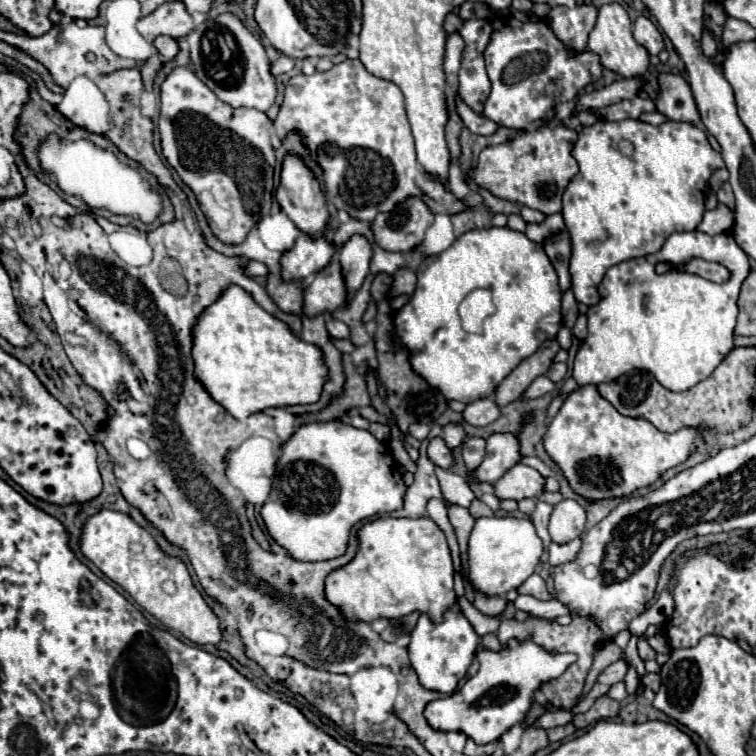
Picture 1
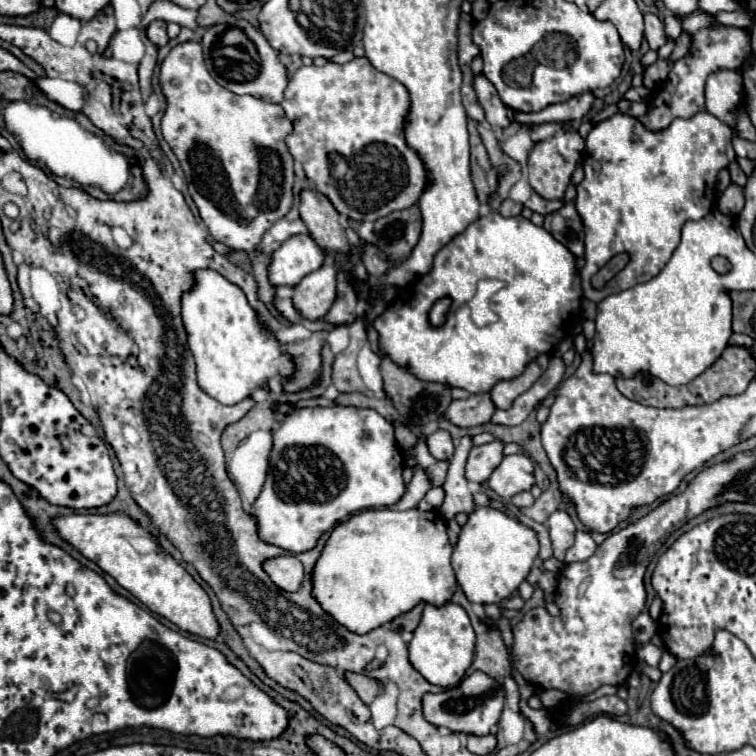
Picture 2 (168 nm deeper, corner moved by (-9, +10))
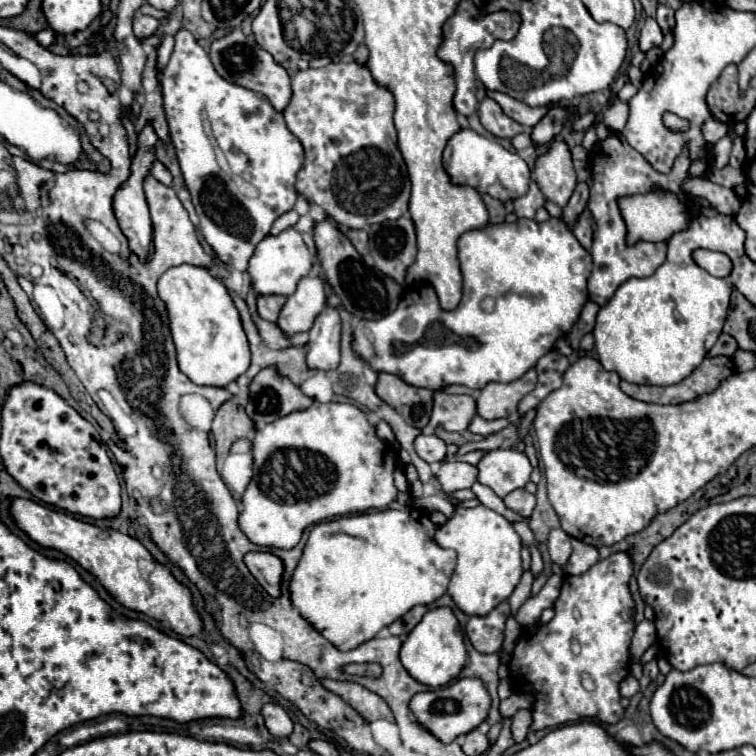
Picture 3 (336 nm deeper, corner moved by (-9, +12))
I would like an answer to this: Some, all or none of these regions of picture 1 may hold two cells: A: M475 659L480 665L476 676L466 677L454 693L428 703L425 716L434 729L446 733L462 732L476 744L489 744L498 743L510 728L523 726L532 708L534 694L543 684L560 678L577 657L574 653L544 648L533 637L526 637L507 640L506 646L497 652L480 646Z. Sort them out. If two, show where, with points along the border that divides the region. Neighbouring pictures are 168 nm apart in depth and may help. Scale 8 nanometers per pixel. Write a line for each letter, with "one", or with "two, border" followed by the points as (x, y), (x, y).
A: one

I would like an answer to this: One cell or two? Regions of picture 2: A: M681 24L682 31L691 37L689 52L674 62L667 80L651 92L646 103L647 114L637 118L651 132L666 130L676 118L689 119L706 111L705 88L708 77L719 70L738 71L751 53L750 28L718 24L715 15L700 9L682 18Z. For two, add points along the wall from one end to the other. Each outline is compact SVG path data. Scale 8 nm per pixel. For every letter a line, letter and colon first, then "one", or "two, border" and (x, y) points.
A: one

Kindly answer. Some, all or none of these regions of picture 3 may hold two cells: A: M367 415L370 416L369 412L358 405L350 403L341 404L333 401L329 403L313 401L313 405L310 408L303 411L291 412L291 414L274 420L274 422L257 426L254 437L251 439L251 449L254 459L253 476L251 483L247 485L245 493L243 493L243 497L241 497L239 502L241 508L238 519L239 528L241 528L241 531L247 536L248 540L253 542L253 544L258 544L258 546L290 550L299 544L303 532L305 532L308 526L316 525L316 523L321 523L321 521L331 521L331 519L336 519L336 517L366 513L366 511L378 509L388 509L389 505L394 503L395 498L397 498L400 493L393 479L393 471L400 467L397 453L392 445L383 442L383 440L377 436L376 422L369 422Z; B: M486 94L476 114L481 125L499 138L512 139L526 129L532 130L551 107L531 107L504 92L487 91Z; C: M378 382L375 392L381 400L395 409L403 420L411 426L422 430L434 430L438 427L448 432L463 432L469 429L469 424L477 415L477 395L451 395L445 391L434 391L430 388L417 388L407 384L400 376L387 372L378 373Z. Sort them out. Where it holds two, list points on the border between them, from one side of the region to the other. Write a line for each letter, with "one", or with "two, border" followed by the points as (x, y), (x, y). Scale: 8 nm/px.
A: one
B: two, border (486, 96), (488, 95), (512, 119), (527, 128)
C: two, border (435, 391), (432, 397), (431, 413), (427, 422), (428, 427)

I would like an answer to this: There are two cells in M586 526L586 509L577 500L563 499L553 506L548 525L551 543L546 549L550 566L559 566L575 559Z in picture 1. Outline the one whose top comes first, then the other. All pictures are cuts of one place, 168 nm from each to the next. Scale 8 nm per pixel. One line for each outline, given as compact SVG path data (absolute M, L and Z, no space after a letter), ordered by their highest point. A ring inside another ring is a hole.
M563 499L553 506L548 533L551 541L571 542L585 533L586 526L586 509L577 500Z
M581 537L571 540L571 542L557 543L551 541L547 546L547 554L549 555L548 563L550 566L555 567L559 564L570 562L578 555L579 548L581 548Z

